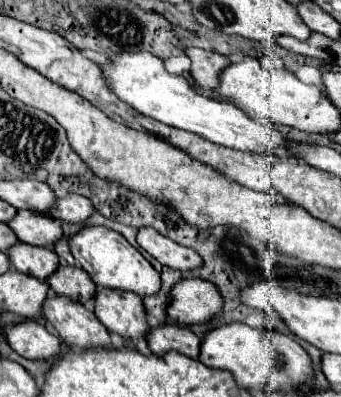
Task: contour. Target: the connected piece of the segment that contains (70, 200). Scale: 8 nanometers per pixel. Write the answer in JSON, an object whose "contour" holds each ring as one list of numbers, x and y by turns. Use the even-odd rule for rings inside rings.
{"contour":[[66,195,64,199,56,201,50,213,52,217,66,223,84,223,94,215,94,205,84,195]]}

